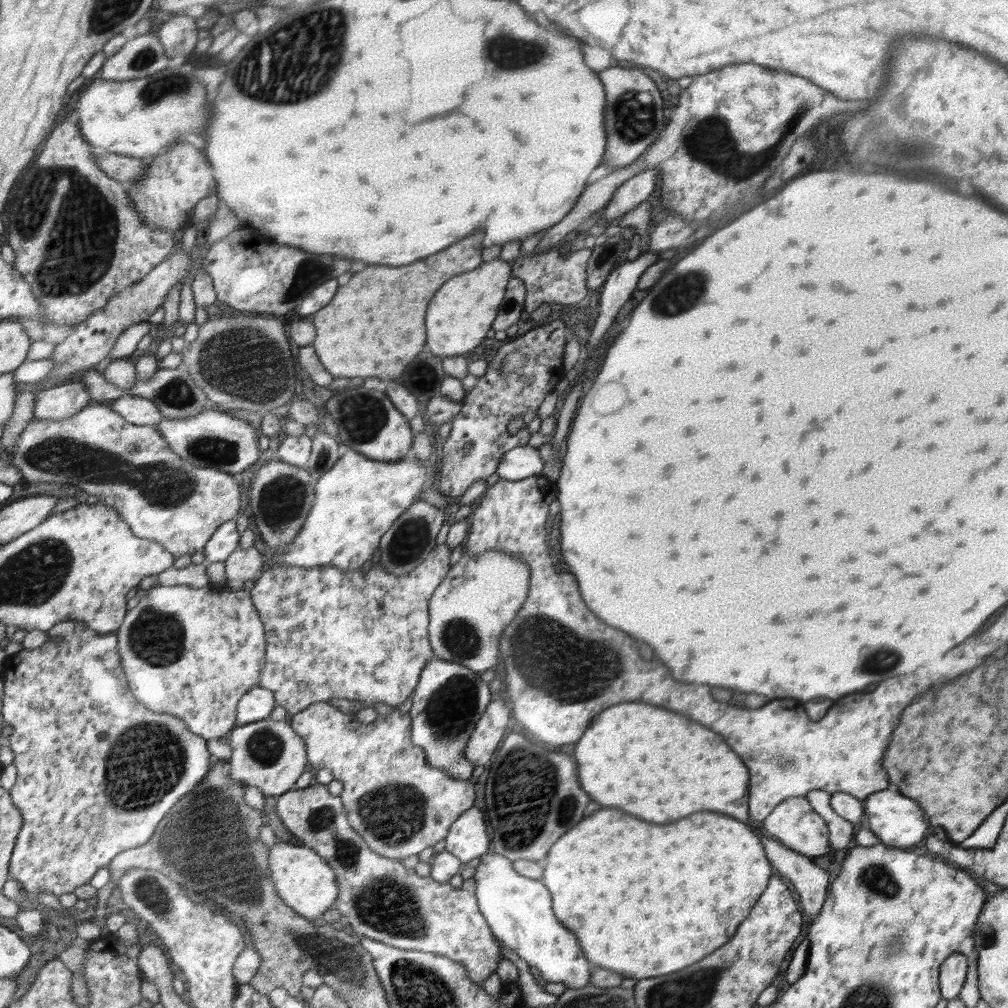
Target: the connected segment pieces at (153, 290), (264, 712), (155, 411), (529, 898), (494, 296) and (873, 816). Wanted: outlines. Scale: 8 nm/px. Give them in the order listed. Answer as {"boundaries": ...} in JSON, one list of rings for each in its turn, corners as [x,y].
{"boundaries":[[[[178,248],[176,254],[172,254],[160,265],[156,265],[138,284],[128,289],[126,293],[120,293],[119,296],[112,298],[104,309],[96,310],[87,321],[80,322],[76,326],[76,331],[74,329],[62,343],[56,344],[54,352],[49,358],[46,358],[55,362],[55,368],[42,381],[44,386],[51,387],[54,384],[62,384],[62,382],[51,382],[51,380],[56,376],[60,380],[68,380],[72,374],[88,370],[94,364],[98,364],[100,360],[104,360],[124,330],[147,321],[158,307],[162,307],[170,289],[179,284],[179,280],[182,280],[182,284],[184,283],[184,278],[192,268],[192,264],[194,264],[192,256]]],[[[260,686],[249,692],[238,704],[238,724],[240,726],[258,722],[270,716],[274,708],[275,695]]],[[[128,395],[109,402],[112,410],[118,411],[128,422],[136,426],[157,425],[162,421],[163,413],[149,398]]],[[[494,852],[483,854],[473,878],[479,910],[491,926],[496,940],[514,950],[530,967],[537,968],[546,982],[561,982],[568,989],[590,984],[594,967],[584,955],[576,932],[560,924],[554,908],[550,906],[550,892],[542,880],[521,875],[515,870],[512,859]]],[[[493,259],[478,269],[452,277],[452,282],[436,294],[436,302],[428,306],[428,348],[434,354],[455,357],[474,350],[492,328],[492,322],[502,305],[508,281],[513,277],[505,259]]],[[[889,788],[876,792],[863,799],[863,801],[864,814],[868,818],[868,828],[880,838],[880,843],[885,846],[907,849],[913,844],[920,842],[932,830],[931,826],[923,818],[920,806],[914,800],[898,794],[896,789]]]]}

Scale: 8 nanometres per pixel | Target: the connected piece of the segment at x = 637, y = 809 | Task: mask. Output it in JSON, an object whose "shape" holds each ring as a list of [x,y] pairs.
{"shape":[[[644,702],[610,706],[586,728],[574,746],[574,756],[580,766],[580,782],[584,782],[584,790],[588,790],[592,800],[602,806],[616,806],[632,816],[656,824],[668,824],[702,810],[724,812],[742,822],[748,820],[748,800],[744,800],[748,790],[748,768],[716,732],[690,722],[686,714],[670,712]]]}

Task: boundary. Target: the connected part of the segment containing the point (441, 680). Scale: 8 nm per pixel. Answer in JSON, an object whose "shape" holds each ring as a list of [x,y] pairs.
{"shape":[[[436,658],[423,670],[419,685],[416,686],[415,693],[411,696],[412,706],[407,714],[412,716],[412,720],[414,720],[411,737],[413,743],[426,751],[428,764],[447,770],[447,774],[451,774],[451,778],[455,778],[455,780],[468,781],[472,776],[474,765],[467,759],[465,749],[476,723],[484,714],[490,700],[493,700],[488,686],[486,681],[480,680],[479,673],[472,672],[460,663]]]}

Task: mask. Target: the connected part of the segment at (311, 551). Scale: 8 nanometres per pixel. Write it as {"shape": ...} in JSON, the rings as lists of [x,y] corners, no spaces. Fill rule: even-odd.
{"shape":[[[348,450],[340,461],[316,481],[316,502],[308,513],[307,520],[299,536],[287,546],[278,548],[272,555],[268,569],[278,567],[312,567],[332,565],[340,570],[360,569],[364,562],[372,558],[376,548],[382,543],[382,536],[402,517],[415,502],[423,496],[422,488],[426,482],[426,463],[418,459],[404,459],[403,461],[379,461],[365,457],[355,450]]]}

